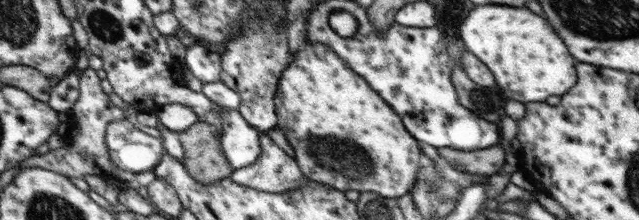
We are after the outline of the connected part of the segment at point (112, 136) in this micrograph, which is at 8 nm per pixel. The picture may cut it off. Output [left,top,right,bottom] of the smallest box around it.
[105,118,166,172]

